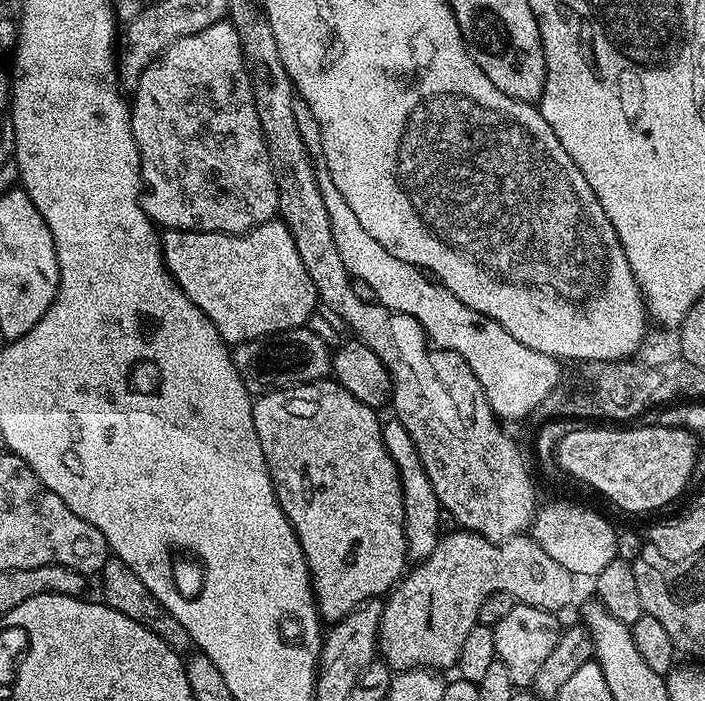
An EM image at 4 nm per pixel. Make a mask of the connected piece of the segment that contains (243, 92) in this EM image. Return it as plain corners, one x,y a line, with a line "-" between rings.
222,19
190,38
178,38
144,69
131,97
132,133
140,151
144,212
152,223
178,232
243,234
277,215
280,191
254,106
254,90
244,65
238,30

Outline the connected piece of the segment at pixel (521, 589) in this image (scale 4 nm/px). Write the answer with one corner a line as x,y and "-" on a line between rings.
457,530
448,535
441,535
431,546
429,555
414,568
416,569
413,572
411,569
400,583
387,593
380,619
378,652
384,663
393,670
441,670
440,668
451,669
455,666
462,645
466,643
466,637
470,630
474,630
482,605
495,592
505,592
512,595
516,602
556,614
559,613
559,608
564,608
571,602
577,584
570,570
554,562
554,558
550,558
550,554
546,554
546,550
542,550
542,546
538,546
538,542
528,534
511,536
509,540
497,542
479,536
476,532

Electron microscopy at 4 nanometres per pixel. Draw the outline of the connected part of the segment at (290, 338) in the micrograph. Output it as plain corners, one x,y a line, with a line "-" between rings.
305,326
289,332
273,332
261,340
247,340
231,349
232,361
249,394
253,397
267,396
269,392
277,392
279,388
292,388
296,384
313,384
332,376
333,349
328,348
327,342
310,329
311,327

